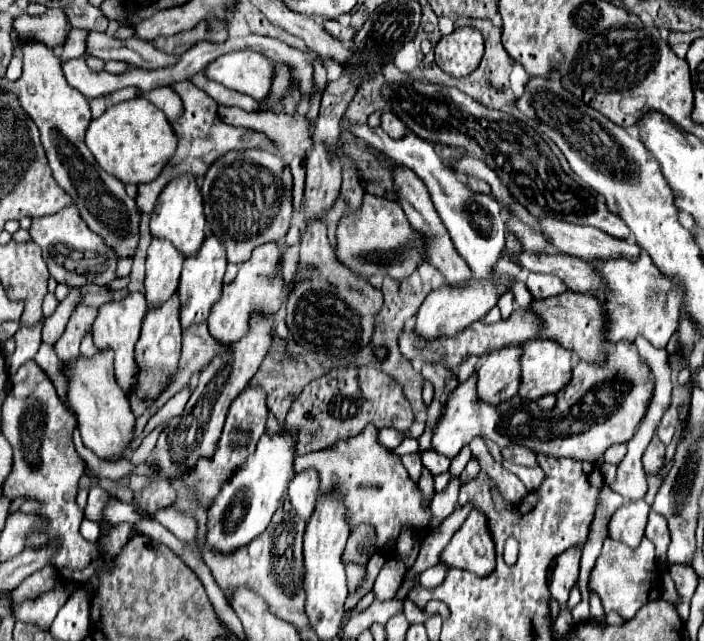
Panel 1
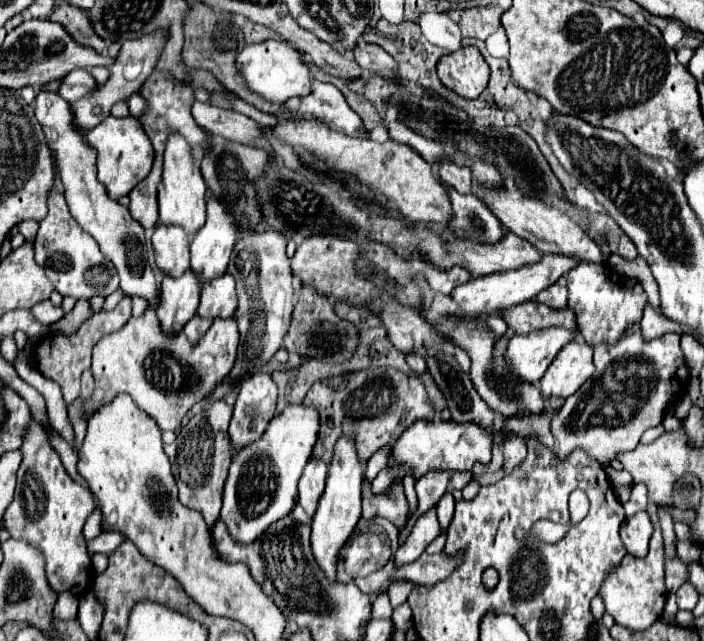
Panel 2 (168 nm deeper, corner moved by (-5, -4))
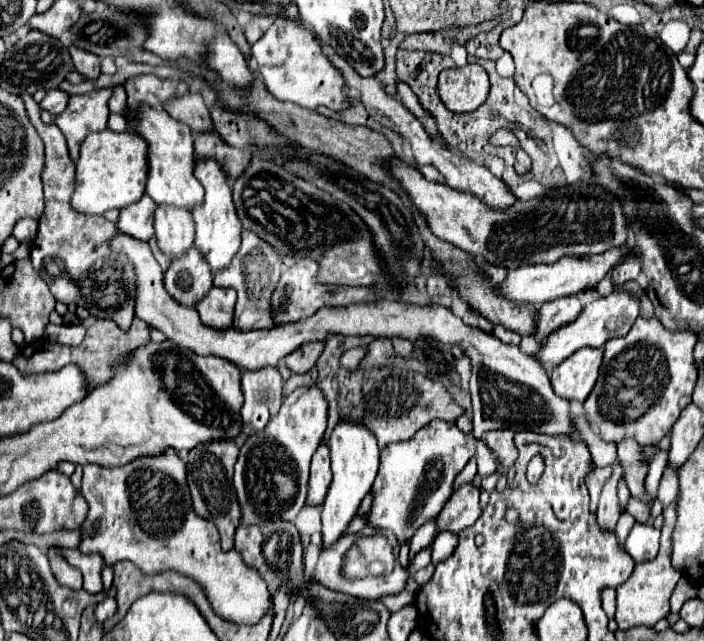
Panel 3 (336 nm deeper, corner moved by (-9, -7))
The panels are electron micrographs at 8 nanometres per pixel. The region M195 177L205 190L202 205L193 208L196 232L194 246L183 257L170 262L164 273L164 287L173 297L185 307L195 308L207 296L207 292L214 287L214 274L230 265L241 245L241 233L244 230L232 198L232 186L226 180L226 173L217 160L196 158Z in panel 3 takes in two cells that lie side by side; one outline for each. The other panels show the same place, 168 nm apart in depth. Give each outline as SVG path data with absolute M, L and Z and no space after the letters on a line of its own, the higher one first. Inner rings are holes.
M196 158L195 177L200 181L205 190L205 198L202 205L193 208L193 220L195 220L196 232L194 246L199 250L203 260L209 265L212 274L223 270L230 265L237 250L241 245L241 233L244 230L232 198L232 186L226 180L226 173L217 160Z
M193 246L186 255L171 261L170 264L164 273L167 293L185 307L195 308L214 287L214 274L208 263Z

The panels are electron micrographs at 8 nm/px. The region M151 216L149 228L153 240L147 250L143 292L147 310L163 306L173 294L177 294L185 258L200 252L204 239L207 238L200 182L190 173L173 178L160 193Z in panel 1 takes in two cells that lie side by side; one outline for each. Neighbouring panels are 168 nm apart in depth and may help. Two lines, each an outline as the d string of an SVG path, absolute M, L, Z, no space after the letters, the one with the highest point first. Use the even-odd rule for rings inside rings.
M183 173L177 178L173 178L163 188L151 216L149 228L153 238L164 239L164 241L172 243L185 258L195 256L200 252L208 232L206 231L200 182L190 173Z
M153 238L147 251L143 294L147 310L155 310L177 294L185 257L172 243L159 238Z

